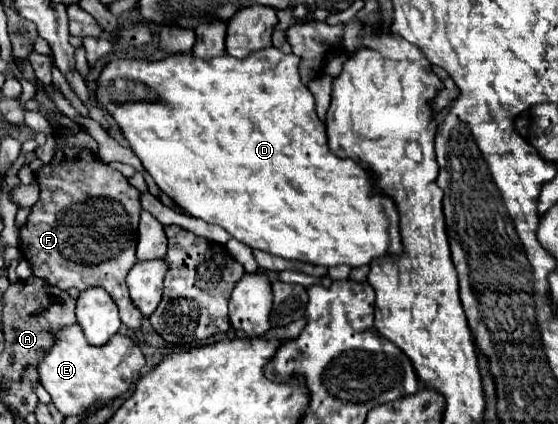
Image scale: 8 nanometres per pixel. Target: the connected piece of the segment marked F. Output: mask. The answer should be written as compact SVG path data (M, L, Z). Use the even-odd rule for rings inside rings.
M60 147L54 159L48 165L40 167L40 171L36 173L36 181L40 185L40 199L32 207L26 225L20 229L18 243L18 251L30 263L32 273L62 291L70 287L76 287L78 291L84 291L88 287L106 289L120 309L122 323L130 329L138 329L142 325L142 313L134 307L126 287L126 275L136 263L134 235L138 231L138 217L142 211L138 191L120 171L108 167L94 153L82 147Z

